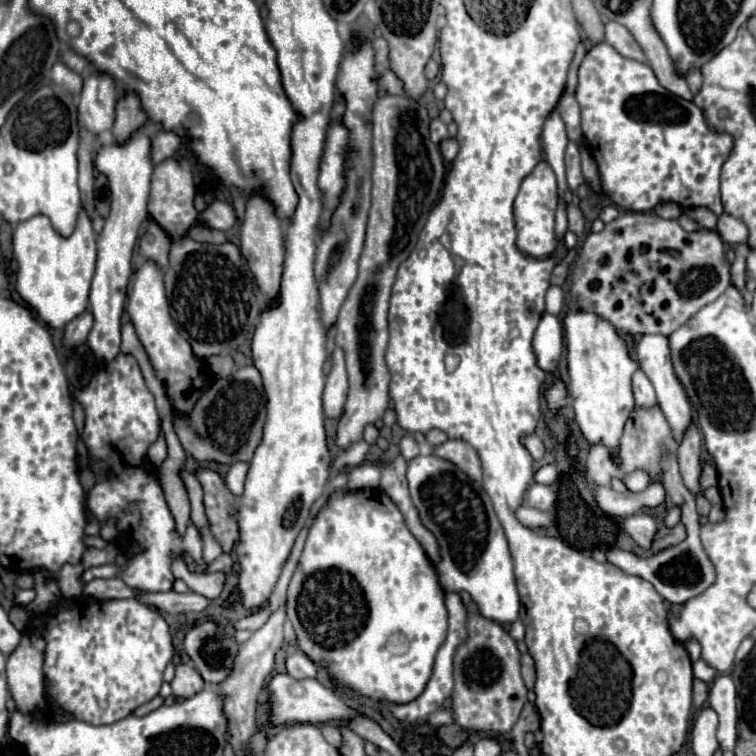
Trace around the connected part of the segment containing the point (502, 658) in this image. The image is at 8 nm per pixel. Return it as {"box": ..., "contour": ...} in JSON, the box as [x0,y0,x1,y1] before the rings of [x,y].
{"box":[451,602,527,736],"contour":[[[475,602],[467,610],[467,640],[457,648],[453,658],[453,678],[451,712],[455,724],[491,736],[511,732],[527,702],[527,686],[521,676],[521,652],[501,624],[479,614]]]}

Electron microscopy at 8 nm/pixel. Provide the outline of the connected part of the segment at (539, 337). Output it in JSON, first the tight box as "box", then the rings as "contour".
{"box":[533,314,563,372],"contour":[[[543,314],[533,338],[533,348],[537,354],[537,364],[545,372],[555,372],[563,350],[563,326],[557,316]]]}

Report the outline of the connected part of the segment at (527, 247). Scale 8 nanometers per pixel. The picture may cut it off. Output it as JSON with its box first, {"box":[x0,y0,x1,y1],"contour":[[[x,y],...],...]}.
{"box":[513,160,557,258],"contour":[[[541,160],[537,168],[521,182],[519,194],[513,202],[513,216],[517,228],[517,248],[529,258],[549,258],[555,252],[555,210],[557,210],[557,178],[551,166]]]}

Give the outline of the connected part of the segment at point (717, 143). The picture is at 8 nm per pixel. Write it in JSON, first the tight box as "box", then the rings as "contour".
{"box":[575,42,733,216],"contour":[[[607,42],[597,44],[581,62],[575,98],[581,106],[587,148],[591,148],[593,158],[597,156],[601,190],[611,198],[613,204],[633,212],[651,212],[661,200],[669,200],[685,210],[705,206],[717,216],[723,214],[719,198],[719,174],[733,148],[731,136],[711,132],[695,102],[685,102],[667,92],[647,64],[621,56]]]}

